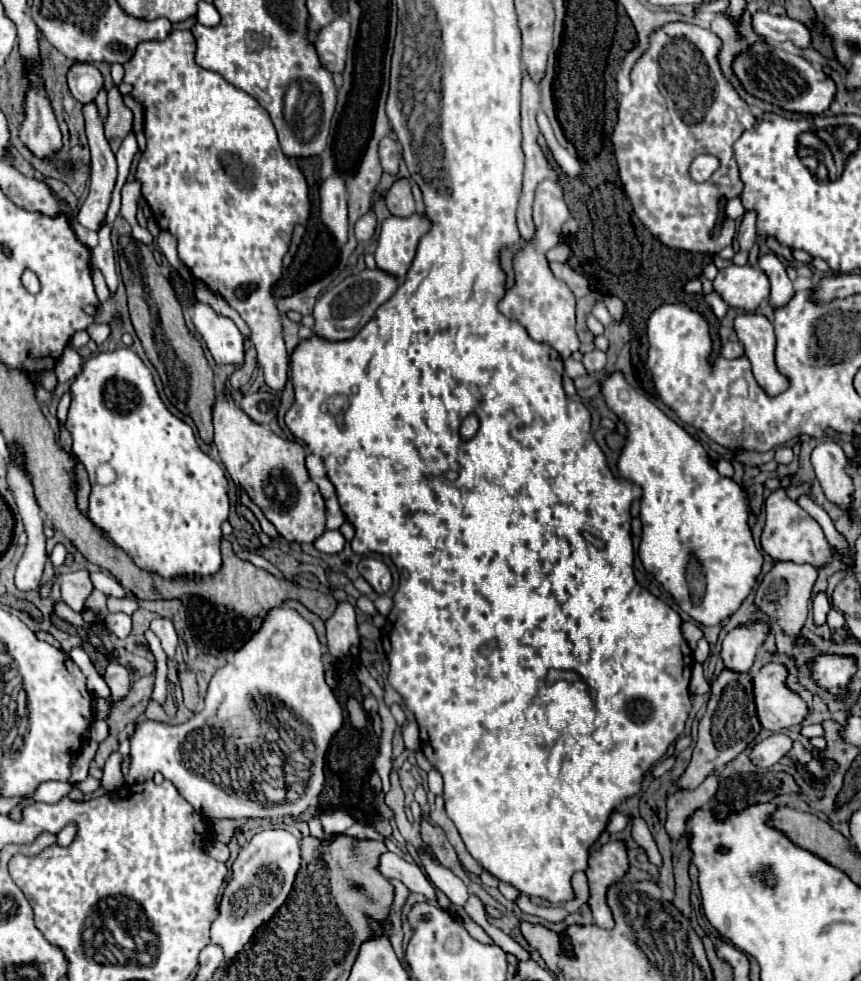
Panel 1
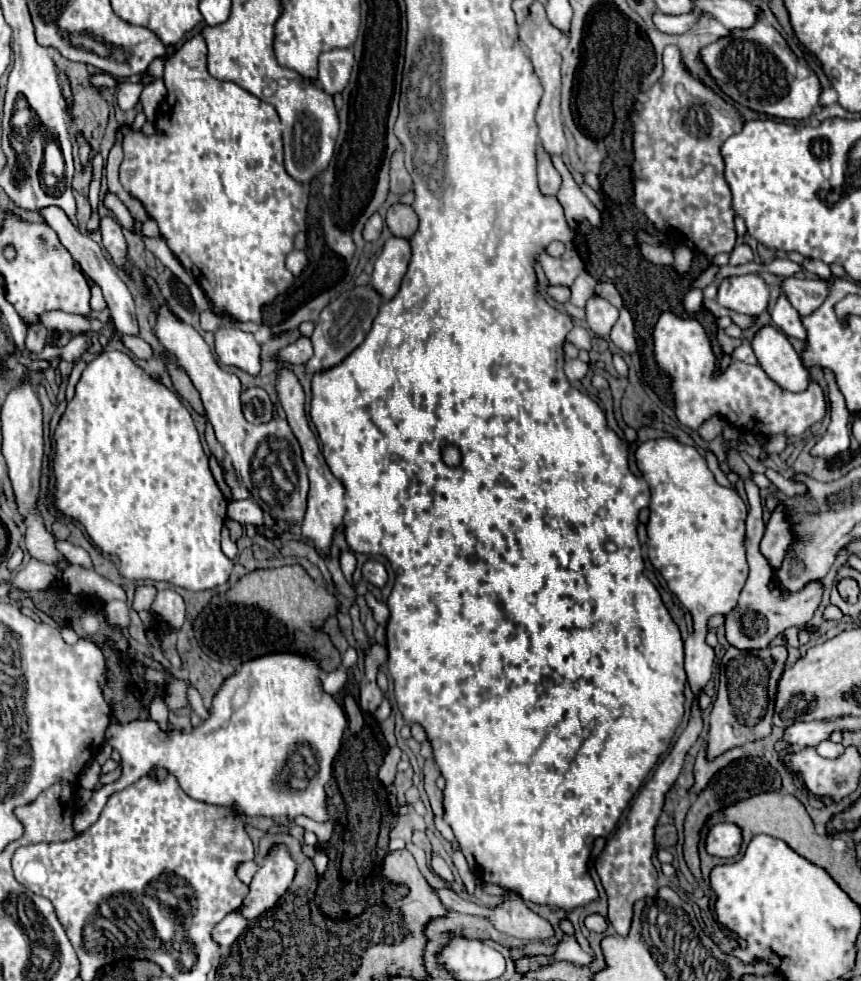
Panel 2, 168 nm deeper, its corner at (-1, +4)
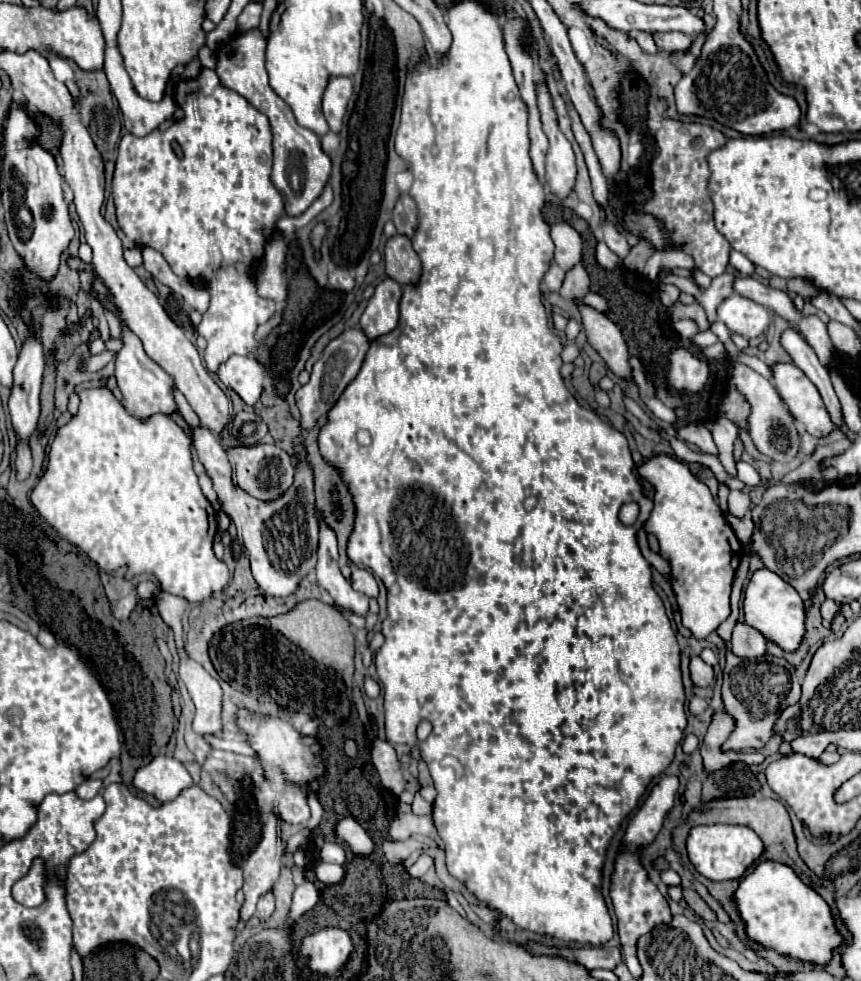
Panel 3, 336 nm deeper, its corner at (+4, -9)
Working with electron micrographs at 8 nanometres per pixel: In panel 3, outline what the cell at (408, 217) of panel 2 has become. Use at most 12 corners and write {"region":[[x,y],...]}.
{"region":[[395,234],[385,244],[387,274],[415,282],[421,260],[411,240]]}

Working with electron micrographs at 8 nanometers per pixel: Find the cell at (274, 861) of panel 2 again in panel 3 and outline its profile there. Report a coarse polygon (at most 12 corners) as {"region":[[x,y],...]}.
{"region":[[273,894],[259,898],[259,920],[265,922],[275,910]]}

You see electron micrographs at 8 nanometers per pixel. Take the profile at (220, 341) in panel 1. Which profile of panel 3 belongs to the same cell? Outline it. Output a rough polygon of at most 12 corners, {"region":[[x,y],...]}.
{"region":[[231,356],[217,370],[249,406],[263,390],[261,364]]}

